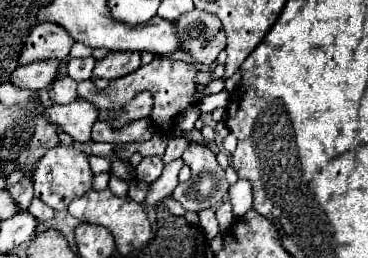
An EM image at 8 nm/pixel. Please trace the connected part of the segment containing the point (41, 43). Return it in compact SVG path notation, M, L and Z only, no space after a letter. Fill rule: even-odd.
M35 24L19 54L19 64L29 64L47 58L63 60L69 56L71 46L71 36L67 36L67 32L57 24Z

